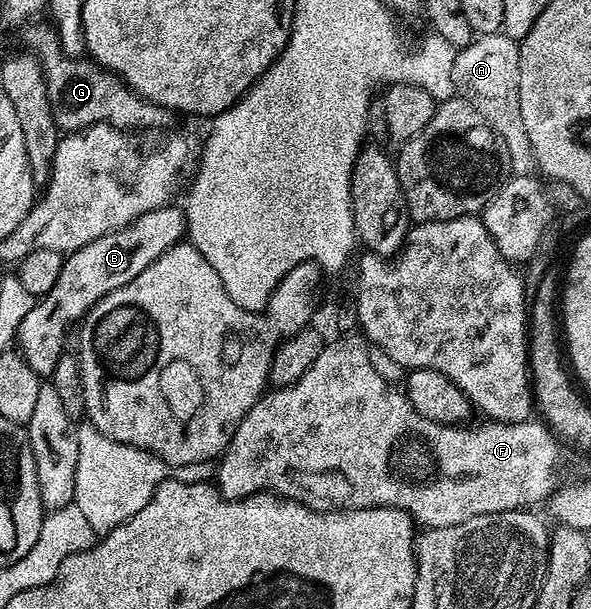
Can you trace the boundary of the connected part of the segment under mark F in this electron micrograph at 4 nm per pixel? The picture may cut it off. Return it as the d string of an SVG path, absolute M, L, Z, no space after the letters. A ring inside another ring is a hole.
M361 332L334 339L323 344L316 363L294 385L263 393L240 419L240 427L216 461L216 488L223 497L238 501L265 491L319 511L387 505L404 511L427 529L456 527L456 523L476 519L476 515L538 507L534 505L549 498L559 442L541 420L504 423L486 419L483 425L469 427L432 423L417 413L401 388L393 389L393 384L378 374L371 346Z

